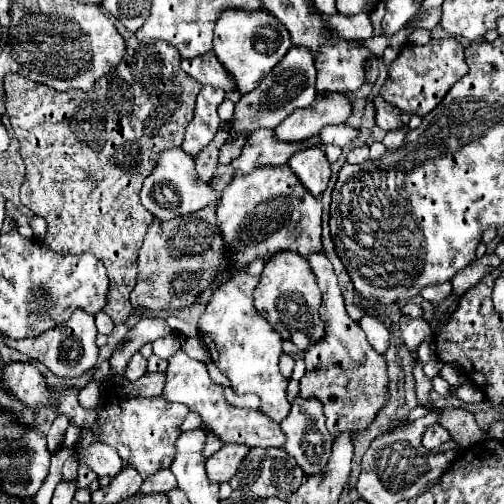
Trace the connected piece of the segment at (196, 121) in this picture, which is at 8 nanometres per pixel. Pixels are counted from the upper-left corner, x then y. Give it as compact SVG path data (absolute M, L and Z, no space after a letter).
M203 85L203 89L197 95L195 117L187 125L185 141L181 145L187 153L197 155L215 137L215 133L221 125L217 107L223 103L223 99L225 99L225 89L219 89L213 85Z

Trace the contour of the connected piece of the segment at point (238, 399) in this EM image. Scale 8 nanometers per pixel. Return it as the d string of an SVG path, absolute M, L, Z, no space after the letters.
M229 387L224 388L224 390L227 393L227 401L231 401L231 405L237 405L237 407L253 407L253 409L259 409L261 407L261 399L255 393L251 393L251 395L237 395Z

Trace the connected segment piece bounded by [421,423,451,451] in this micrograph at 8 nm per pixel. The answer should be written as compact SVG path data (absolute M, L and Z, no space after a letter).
M435 423L435 425L429 425L429 427L427 427L427 431L423 433L423 441L421 441L421 443L423 443L425 449L431 451L431 449L437 449L441 443L445 443L445 441L449 441L449 439L451 439L451 437L447 437L447 429L443 429L441 425Z

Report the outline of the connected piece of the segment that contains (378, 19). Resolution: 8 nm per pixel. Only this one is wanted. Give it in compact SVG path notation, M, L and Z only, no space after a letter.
M380 1L375 6L375 9L370 13L370 18L371 18L372 24L373 24L374 29L375 29L374 30L374 36L383 34L381 22L382 22L382 19L385 15L385 11L386 11L385 3Z

